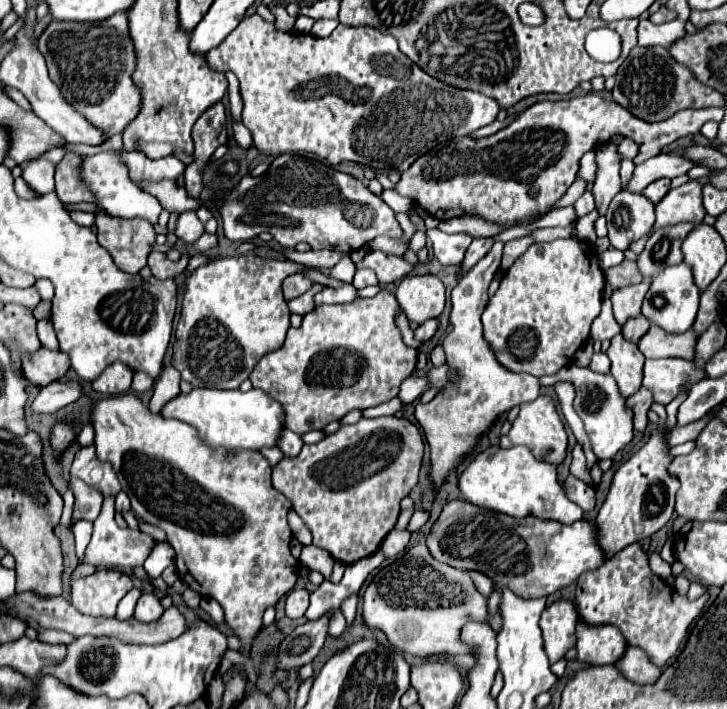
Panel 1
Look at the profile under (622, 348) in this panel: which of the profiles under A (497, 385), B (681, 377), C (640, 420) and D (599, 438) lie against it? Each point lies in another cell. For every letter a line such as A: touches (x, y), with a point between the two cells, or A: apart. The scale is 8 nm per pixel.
A: apart
B: touches (642, 373)
C: touches (633, 394)
D: touches (617, 385)

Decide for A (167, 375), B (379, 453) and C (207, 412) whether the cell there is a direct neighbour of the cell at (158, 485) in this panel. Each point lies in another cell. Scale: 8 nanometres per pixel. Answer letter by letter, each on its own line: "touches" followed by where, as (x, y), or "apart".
A: touches (153, 412)
B: touches (279, 490)
C: touches (193, 428)

